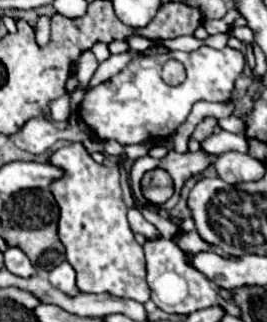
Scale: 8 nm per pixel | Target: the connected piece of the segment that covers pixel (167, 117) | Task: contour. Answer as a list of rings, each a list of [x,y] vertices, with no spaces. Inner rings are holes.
[[[200,46],[198,50],[191,52],[170,50],[166,54],[154,53],[151,56],[137,54],[116,76],[86,92],[78,108],[78,118],[90,132],[94,132],[92,136],[96,136],[98,140],[114,138],[122,146],[164,140],[176,132],[176,128],[186,120],[196,102],[228,100],[234,80],[242,74],[244,64],[244,54],[228,46],[224,50]],[[171,58],[182,62],[188,74],[180,86],[168,86],[160,78],[162,66]]]

